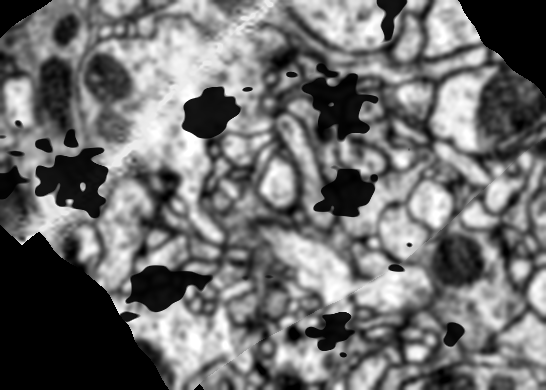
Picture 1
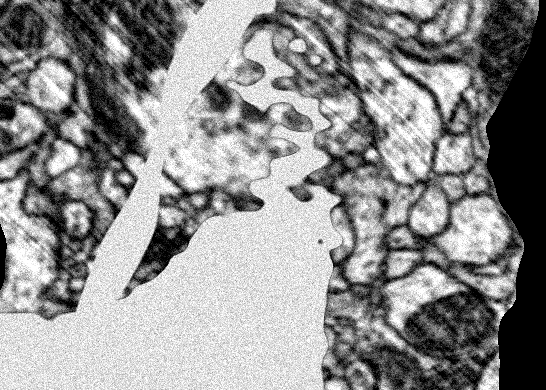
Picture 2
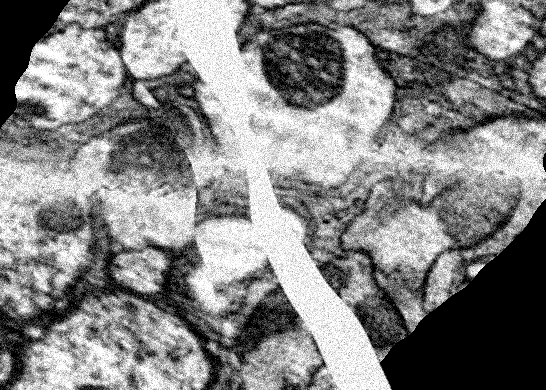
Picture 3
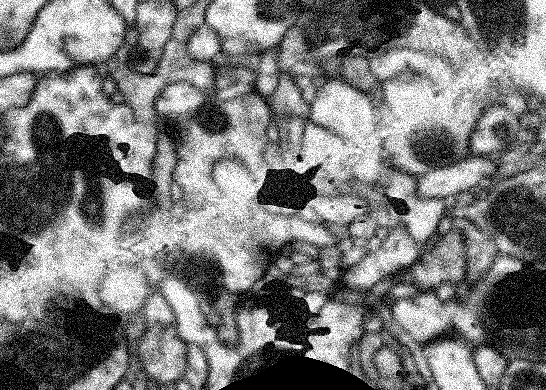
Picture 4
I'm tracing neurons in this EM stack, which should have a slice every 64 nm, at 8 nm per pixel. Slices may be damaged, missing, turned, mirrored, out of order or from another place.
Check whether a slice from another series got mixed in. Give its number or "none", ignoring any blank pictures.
3

